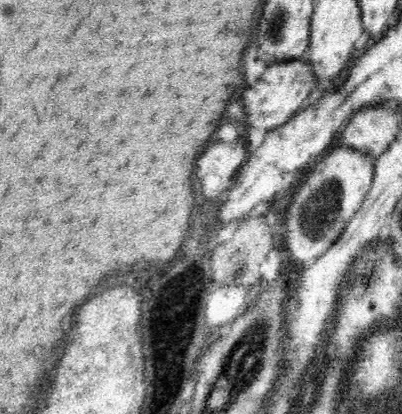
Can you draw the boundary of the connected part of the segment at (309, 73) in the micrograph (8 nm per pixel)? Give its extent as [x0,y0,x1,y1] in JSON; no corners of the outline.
[240,58,316,132]

